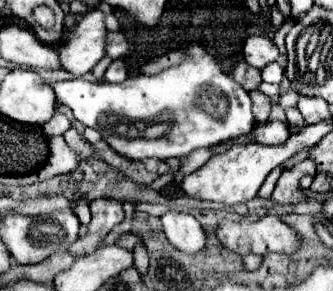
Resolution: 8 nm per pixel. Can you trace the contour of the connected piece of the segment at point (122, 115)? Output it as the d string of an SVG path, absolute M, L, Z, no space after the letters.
M191 44L185 52L187 60L155 76L133 76L121 84L73 78L49 86L57 102L69 106L81 124L95 128L117 154L131 160L185 158L193 150L249 134L255 126L249 92L223 74L201 46Z

